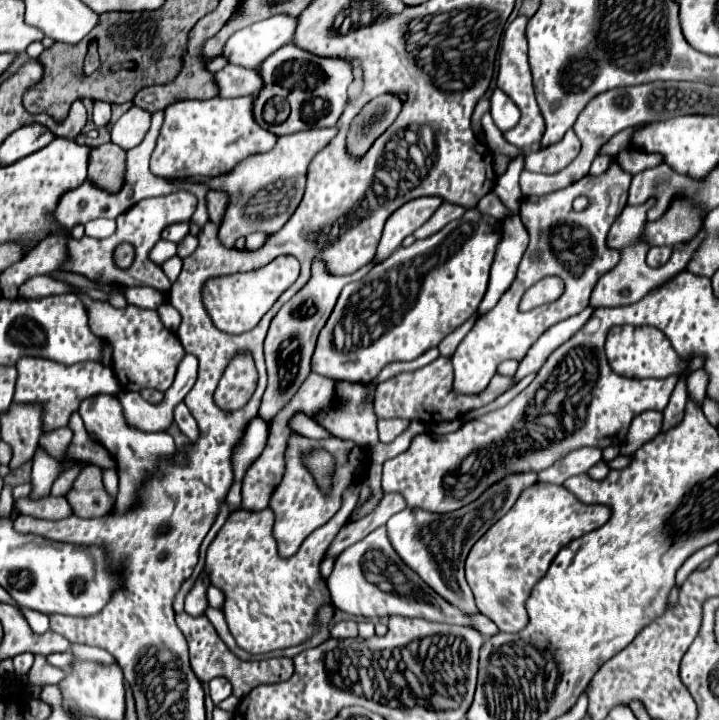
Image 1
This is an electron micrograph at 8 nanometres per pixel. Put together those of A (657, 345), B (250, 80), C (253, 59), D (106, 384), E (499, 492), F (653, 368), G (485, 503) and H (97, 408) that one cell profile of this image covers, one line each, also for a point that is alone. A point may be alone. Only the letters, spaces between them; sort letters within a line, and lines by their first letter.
A F
B
C
D
E G
H

